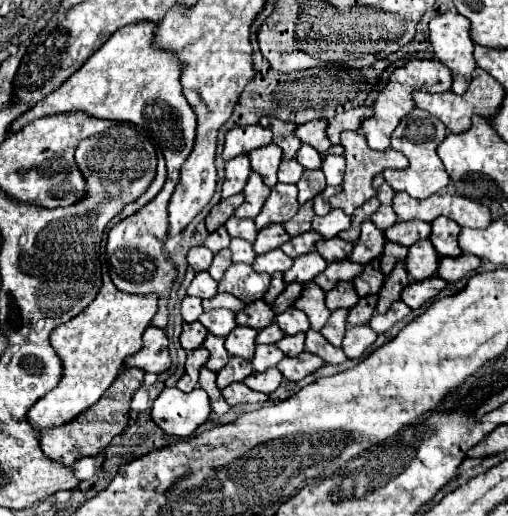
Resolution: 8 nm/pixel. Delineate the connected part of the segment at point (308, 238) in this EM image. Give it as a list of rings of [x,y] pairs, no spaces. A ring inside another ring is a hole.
[[[310,230],[310,232],[304,232],[304,234],[292,238],[290,242],[286,242],[286,244],[282,246],[282,250],[284,250],[290,258],[298,258],[298,256],[302,256],[302,254],[312,252],[314,246],[316,246],[316,242],[320,242],[320,240],[324,240],[324,238],[322,238],[320,234],[316,234],[314,230]]]

